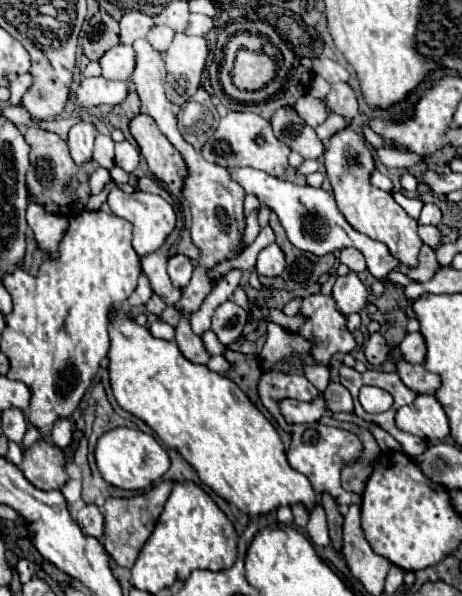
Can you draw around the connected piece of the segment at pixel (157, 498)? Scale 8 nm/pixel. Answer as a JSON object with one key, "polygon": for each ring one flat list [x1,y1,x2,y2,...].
{"polygon":[[163,480,157,486,153,486,153,490,141,494,141,496,133,496,133,498,107,498,105,502,105,534,103,534,103,546,107,550,107,554,111,556,111,560,115,560,119,566,131,568,143,548,143,544,149,540,155,522,171,494,173,482,171,480]]}

